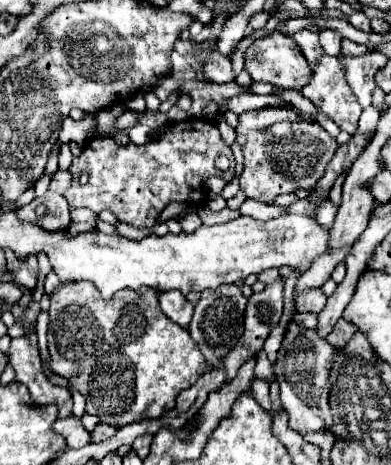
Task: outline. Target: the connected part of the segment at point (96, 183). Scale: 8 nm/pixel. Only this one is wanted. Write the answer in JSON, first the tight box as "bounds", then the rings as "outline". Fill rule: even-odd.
{"bounds":[64,119,234,229],"outline":[[[186,119],[180,123],[170,123],[158,139],[146,145],[118,145],[112,137],[94,137],[82,155],[74,157],[70,167],[74,181],[64,197],[70,203],[70,209],[86,207],[94,213],[108,209],[120,221],[126,221],[138,229],[150,229],[168,203],[202,203],[202,197],[206,197],[204,181],[208,177],[220,175],[226,181],[234,177],[234,167],[230,167],[226,173],[220,173],[214,167],[218,155],[226,155],[230,163],[234,163],[232,149],[222,141],[218,125],[208,119]],[[84,171],[90,175],[90,179],[86,185],[80,185],[78,177]]]}

